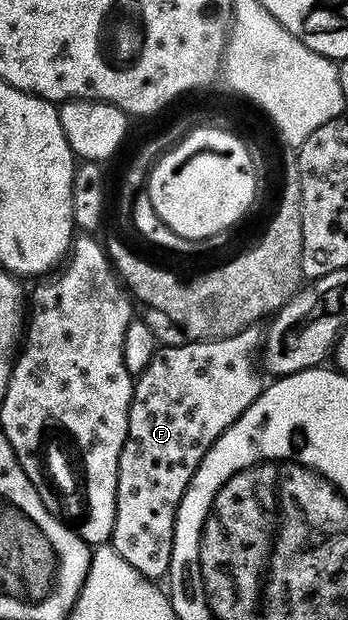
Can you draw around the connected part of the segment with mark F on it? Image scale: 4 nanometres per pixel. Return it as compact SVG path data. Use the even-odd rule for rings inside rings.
M255 324L236 336L214 338L210 342L188 340L179 346L159 346L152 360L148 360L148 368L134 378L134 395L128 408L128 432L118 461L116 520L109 545L121 558L128 560L140 576L162 580L169 575L178 505L196 468L200 468L214 441L257 400L264 389L263 375L256 365L263 341L263 327Z

